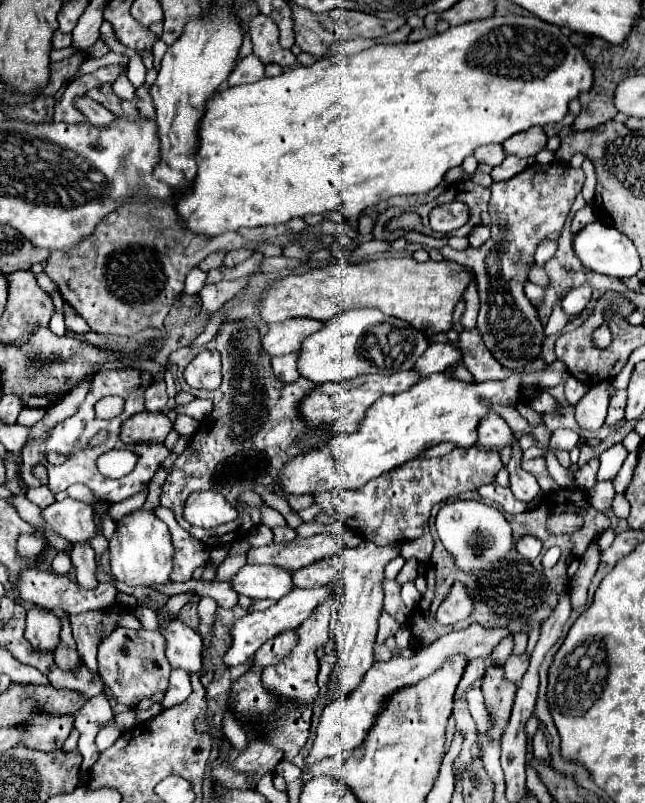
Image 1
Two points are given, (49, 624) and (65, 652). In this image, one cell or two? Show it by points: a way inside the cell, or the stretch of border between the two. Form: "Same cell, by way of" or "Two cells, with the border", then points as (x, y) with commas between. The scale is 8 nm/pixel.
Two cells, with the border (53, 652), (55, 651), (55, 648), (57, 648), (60, 642), (60, 631), (62, 628), (61, 619)

